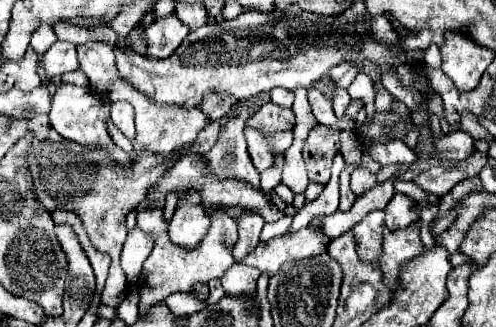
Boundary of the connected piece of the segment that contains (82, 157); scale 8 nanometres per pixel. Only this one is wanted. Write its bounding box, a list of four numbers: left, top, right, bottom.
[26,115,188,307]

